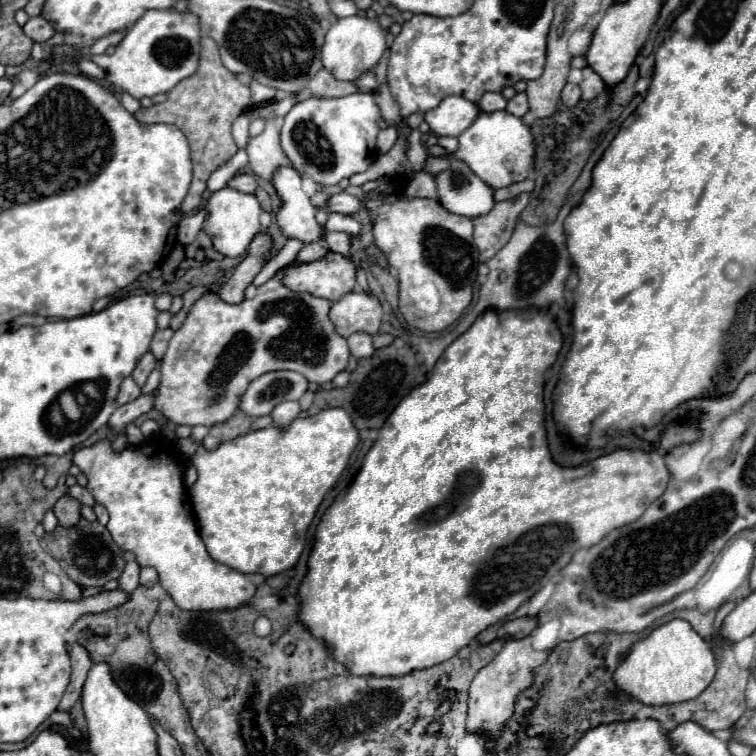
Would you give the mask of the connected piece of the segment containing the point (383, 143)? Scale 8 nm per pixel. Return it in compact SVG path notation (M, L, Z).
M388 127L388 129L380 131L378 143L376 143L376 151L378 151L378 153L388 153L388 151L392 149L396 137L398 137L398 131L396 131L394 127Z

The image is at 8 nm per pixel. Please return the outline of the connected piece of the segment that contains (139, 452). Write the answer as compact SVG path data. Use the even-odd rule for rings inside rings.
M162 435L150 437L144 441L144 445L126 445L120 451L112 449L112 443L108 439L102 439L94 443L92 447L76 449L72 455L72 463L78 465L78 469L88 477L86 489L92 493L96 503L104 505L110 513L110 521L106 529L110 531L114 543L122 551L134 551L138 565L142 567L154 567L158 571L158 579L162 587L168 591L168 595L174 599L174 603L180 609L188 611L222 611L222 609L234 609L244 603L248 603L254 597L254 583L244 573L238 573L222 563L216 563L198 533L192 505L188 499L188 491L184 485L184 471L186 463L178 455L176 447L164 439Z

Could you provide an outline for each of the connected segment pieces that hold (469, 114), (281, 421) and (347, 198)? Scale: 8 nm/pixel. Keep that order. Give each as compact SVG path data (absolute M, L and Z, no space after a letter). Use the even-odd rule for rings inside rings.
M450 95L450 97L444 97L436 109L426 111L426 123L438 137L442 135L458 137L474 123L478 113L480 111L476 103L458 95Z
M284 401L284 403L276 405L276 407L274 407L274 411L272 411L274 425L284 429L284 427L288 427L288 425L290 425L290 421L292 421L292 419L296 419L296 417L298 417L298 413L300 413L300 405L298 405L298 401Z
M342 191L342 193L334 195L334 197L328 201L326 211L328 211L328 213L354 215L354 213L358 213L358 211L362 209L362 205L364 205L362 199L358 199L358 197L354 197L354 195L348 195L346 191Z

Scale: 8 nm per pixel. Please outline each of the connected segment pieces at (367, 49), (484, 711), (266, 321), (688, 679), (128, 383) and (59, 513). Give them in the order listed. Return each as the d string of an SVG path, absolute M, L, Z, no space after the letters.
M366 15L342 17L336 19L326 33L326 43L322 47L322 63L336 79L356 79L358 75L376 67L384 49L386 49L386 39L384 39L384 29L378 23L378 17L374 19Z
M508 639L504 643L504 649L486 665L482 667L474 681L470 683L470 695L468 695L468 721L466 729L468 733L486 737L486 749L496 749L502 731L510 717L514 715L516 697L530 689L534 683L534 671L544 665L548 659L548 653L538 653L530 649L530 639Z
M280 269L272 279L268 279L264 285L258 287L258 295L250 301L232 305L224 303L216 293L206 293L192 305L182 327L174 331L174 337L162 359L162 381L158 385L154 401L154 409L162 411L170 423L190 425L190 427L194 425L212 427L214 423L230 419L236 413L240 395L246 391L248 383L268 371L290 369L302 373L308 381L322 385L326 381L332 381L336 373L346 369L350 351L346 339L336 333L336 327L328 317L332 301L308 293L294 293L282 285L282 277L284 271Z
M674 619L654 629L644 641L638 641L624 663L614 673L614 681L620 691L636 697L646 705L680 703L698 697L716 673L716 657L712 643L706 643L688 621Z
M126 377L124 381L122 381L122 385L120 385L120 393L118 393L118 397L116 397L116 403L118 405L124 405L124 403L130 403L130 401L134 401L136 397L140 397L140 387L136 385L136 381L132 379L132 377Z
M68 495L60 497L54 505L56 509L56 517L58 517L58 523L62 527L72 527L80 521L80 503Z

